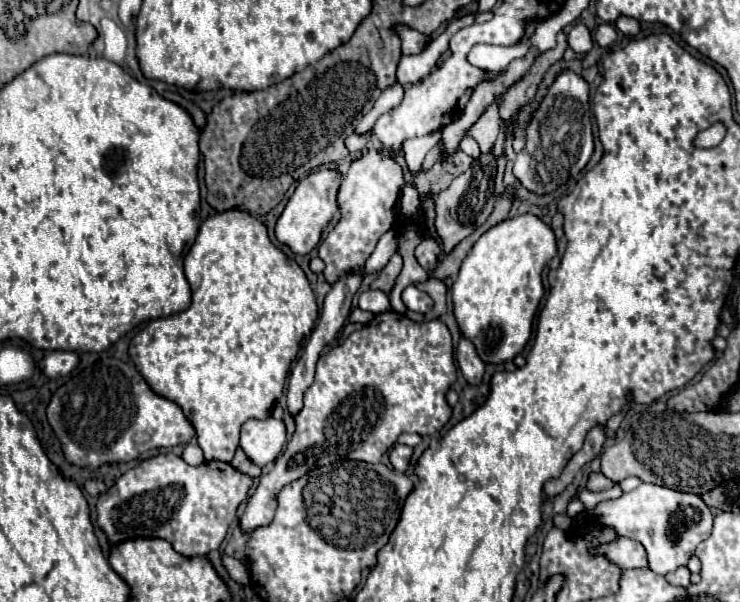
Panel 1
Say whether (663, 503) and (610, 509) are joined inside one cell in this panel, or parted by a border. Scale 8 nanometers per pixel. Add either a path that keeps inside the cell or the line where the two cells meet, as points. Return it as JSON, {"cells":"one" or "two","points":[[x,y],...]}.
{"cells":"one","points":[[637,502]]}

